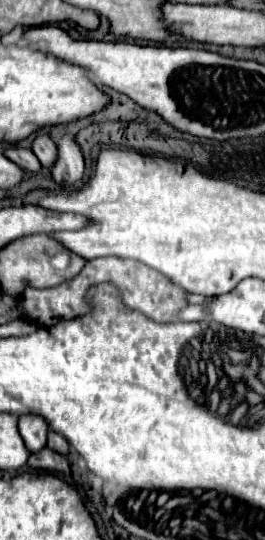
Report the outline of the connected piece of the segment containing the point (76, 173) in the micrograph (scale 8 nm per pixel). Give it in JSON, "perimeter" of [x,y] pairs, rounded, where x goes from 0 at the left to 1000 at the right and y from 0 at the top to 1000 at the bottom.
{"perimeter":[[[242,250],[219,261],[219,298],[196,309],[196,331],[211,339],[272,343],[302,335],[317,324],[317,291],[302,283],[302,272],[264,250]]]}

